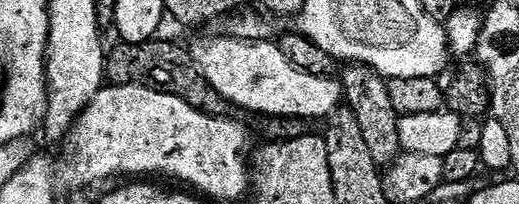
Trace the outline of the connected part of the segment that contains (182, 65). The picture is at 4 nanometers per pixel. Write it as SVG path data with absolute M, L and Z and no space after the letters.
M152 39L145 43L129 45L116 44L116 49L106 54L105 77L112 85L148 85L150 89L159 89L163 93L171 93L180 97L185 103L197 107L202 113L214 117L226 117L233 106L208 83L205 75L195 64L195 58L179 45L171 41Z

